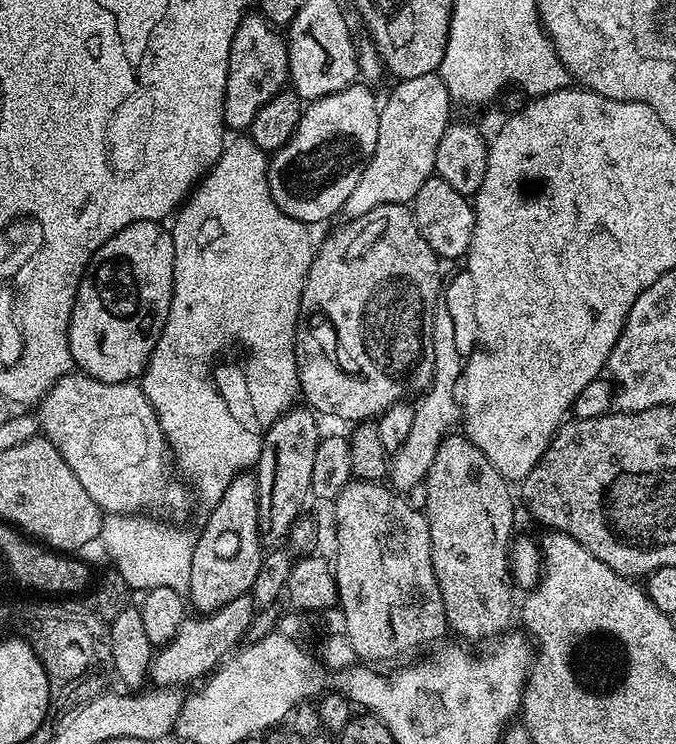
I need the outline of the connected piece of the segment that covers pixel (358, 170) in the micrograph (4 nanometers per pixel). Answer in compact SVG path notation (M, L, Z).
M360 82L348 88L330 93L311 101L300 115L294 134L277 152L271 153L268 162L268 185L274 202L290 218L301 220L304 224L315 226L323 220L331 218L335 212L343 209L346 198L358 186L358 178L362 178L362 170L366 170L368 160L374 154L374 146L378 142L378 122L381 105L376 104L376 96Z

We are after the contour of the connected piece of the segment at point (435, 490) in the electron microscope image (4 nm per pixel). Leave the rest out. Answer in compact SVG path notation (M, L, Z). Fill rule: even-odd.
M445 435L441 440L434 454L434 462L430 462L430 470L422 481L422 511L430 526L430 558L434 574L438 578L438 590L442 594L449 629L453 633L456 631L461 636L457 637L464 642L484 640L487 636L496 638L514 620L514 584L510 579L509 552L514 539L512 523L516 520L516 512L512 509L512 492L508 489L511 487L509 481L498 474L498 470L494 470L492 463L480 455L480 451L468 441L467 436L452 435Z

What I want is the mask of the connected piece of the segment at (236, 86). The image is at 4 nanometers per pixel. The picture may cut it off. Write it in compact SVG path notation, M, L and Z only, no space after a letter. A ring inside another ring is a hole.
M245 15L230 42L224 122L229 129L246 130L254 122L254 114L289 83L288 46L285 37L263 15Z

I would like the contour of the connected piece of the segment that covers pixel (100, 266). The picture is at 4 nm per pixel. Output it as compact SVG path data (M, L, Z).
M143 220L118 230L98 251L84 270L76 291L76 301L68 323L68 345L72 363L83 375L93 376L103 384L127 384L143 377L144 367L170 314L174 286L174 242L163 223Z

